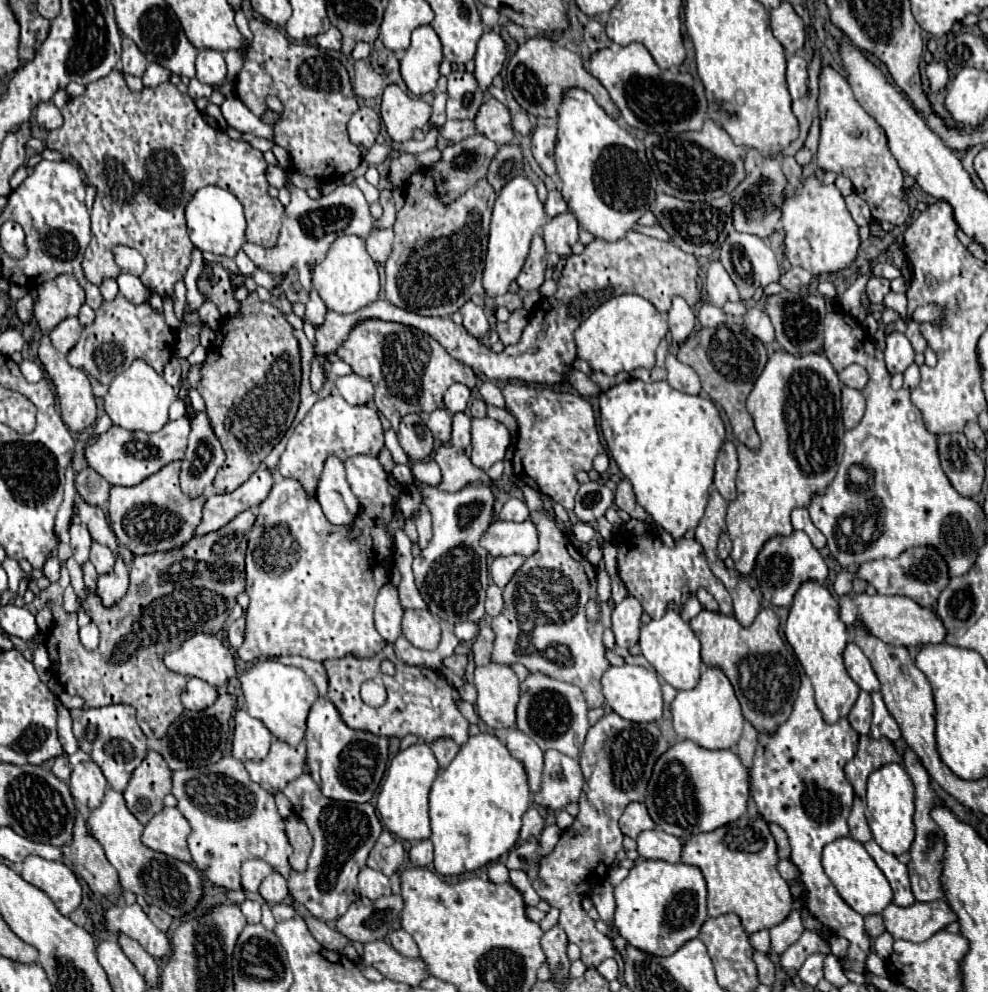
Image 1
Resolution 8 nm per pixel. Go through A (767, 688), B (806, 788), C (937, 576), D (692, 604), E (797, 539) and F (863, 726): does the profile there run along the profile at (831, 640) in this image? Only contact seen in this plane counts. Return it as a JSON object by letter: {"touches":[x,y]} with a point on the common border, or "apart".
{"A":{"touches":[794,657]},"B":{"touches":[817,705]},"C":{"touches":[832,592]},"D":"apart","E":{"touches":[801,585]},"F":{"touches":[854,704]}}

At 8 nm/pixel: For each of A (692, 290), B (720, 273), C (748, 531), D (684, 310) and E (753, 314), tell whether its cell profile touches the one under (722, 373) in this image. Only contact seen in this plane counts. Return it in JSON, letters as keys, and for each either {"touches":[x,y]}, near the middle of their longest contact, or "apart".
{"A":"apart","B":"apart","C":{"touches":[751,415]},"D":{"touches":[687,337]},"E":{"touches":[754,335]}}

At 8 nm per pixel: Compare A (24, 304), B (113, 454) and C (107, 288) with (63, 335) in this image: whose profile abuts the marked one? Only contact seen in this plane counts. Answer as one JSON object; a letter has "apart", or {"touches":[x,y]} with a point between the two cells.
{"A":"apart","B":"apart","C":"apart"}

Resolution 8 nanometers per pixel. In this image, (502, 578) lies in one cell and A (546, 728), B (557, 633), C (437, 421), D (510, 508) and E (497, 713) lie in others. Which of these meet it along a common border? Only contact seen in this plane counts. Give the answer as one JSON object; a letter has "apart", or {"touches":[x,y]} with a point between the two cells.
{"A":"apart","B":{"touches":[513,574]},"C":"apart","D":"apart","E":"apart"}

